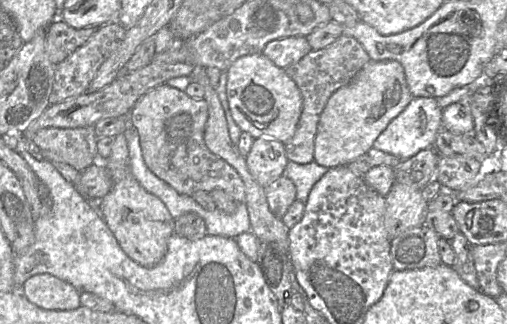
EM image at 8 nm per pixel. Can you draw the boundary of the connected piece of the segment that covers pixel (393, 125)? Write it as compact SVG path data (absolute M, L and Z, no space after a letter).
M479 77L472 83L457 87L448 94L433 97L413 97L404 110L396 116L380 133L373 143L373 148L392 154L400 160L406 160L415 156L419 151L434 147L438 131L442 127L442 109L452 103L459 102L478 88Z

